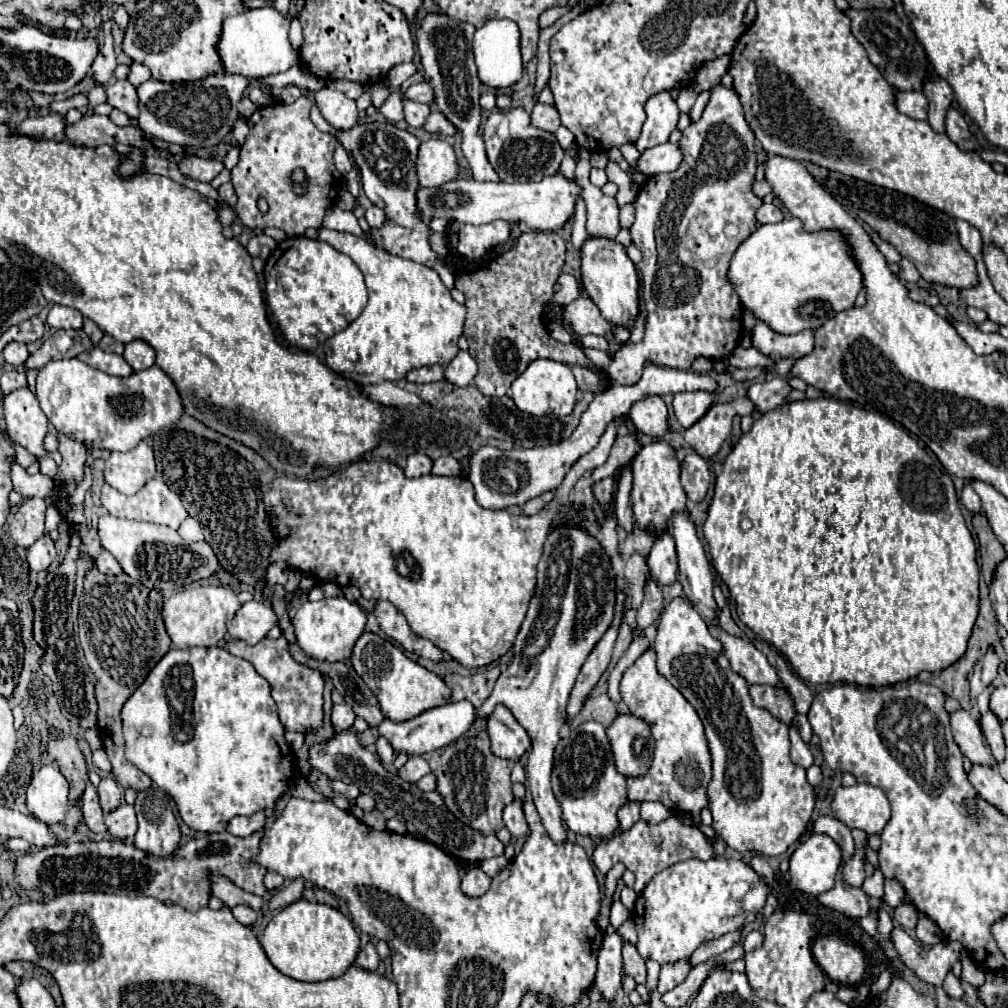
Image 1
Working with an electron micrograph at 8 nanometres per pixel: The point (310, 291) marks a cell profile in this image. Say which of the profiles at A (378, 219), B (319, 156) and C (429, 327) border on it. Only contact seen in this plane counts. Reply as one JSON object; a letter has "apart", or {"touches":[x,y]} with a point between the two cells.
{"A":"apart","B":{"touches":[298,235]},"C":{"touches":[364,282]}}

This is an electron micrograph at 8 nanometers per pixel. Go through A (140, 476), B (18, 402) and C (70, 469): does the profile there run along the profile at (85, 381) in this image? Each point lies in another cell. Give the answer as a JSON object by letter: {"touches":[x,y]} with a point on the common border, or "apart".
{"A":{"touches":[131,448]},"B":{"touches":[41,408]},"C":{"touches":[69,435]}}

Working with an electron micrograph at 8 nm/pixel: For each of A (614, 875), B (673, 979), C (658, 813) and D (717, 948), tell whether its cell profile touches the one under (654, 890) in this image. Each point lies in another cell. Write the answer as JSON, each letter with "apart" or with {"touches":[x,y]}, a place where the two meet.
{"A":"apart","B":{"touches":[674,962]},"C":"apart","D":{"touches":[713,939]}}

